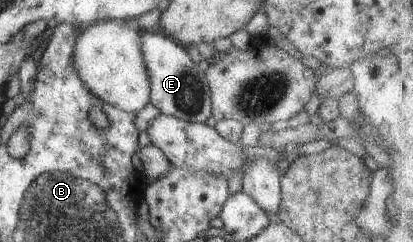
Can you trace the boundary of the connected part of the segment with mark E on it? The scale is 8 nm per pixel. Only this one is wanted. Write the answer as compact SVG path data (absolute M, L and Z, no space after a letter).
M150 28L139 33L139 47L149 82L149 102L163 115L186 122L204 123L211 115L211 92L205 71L192 62L185 48L162 30Z

